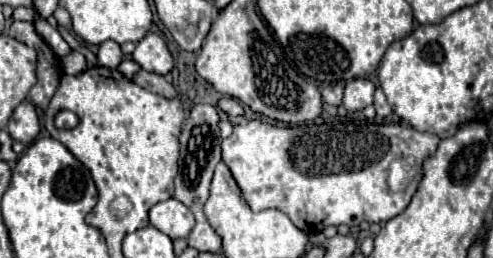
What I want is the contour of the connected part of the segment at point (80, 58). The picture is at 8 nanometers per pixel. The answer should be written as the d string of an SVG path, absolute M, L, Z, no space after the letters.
M75 50L63 57L61 62L64 72L69 75L77 75L87 69L84 55Z

